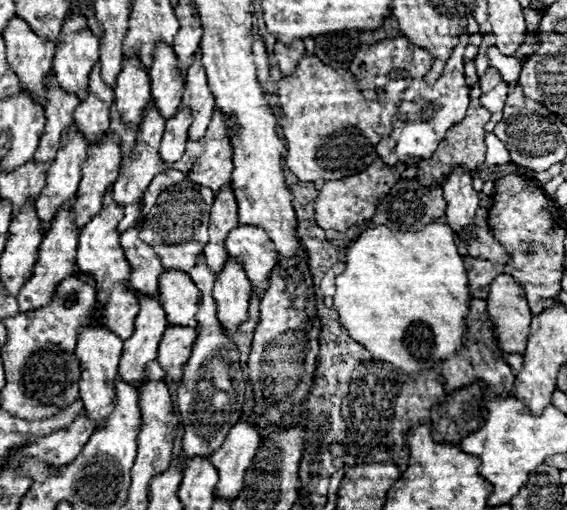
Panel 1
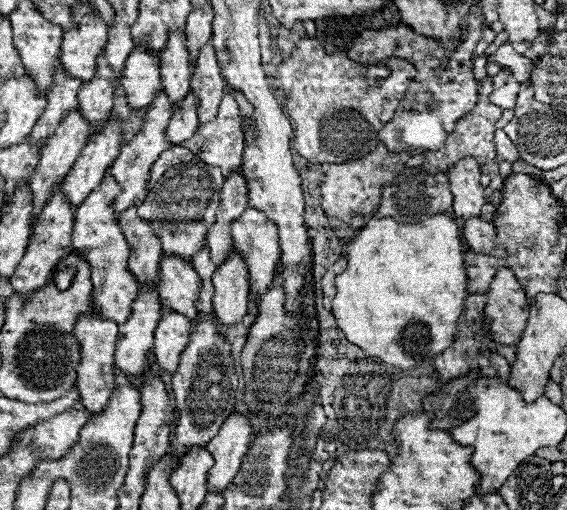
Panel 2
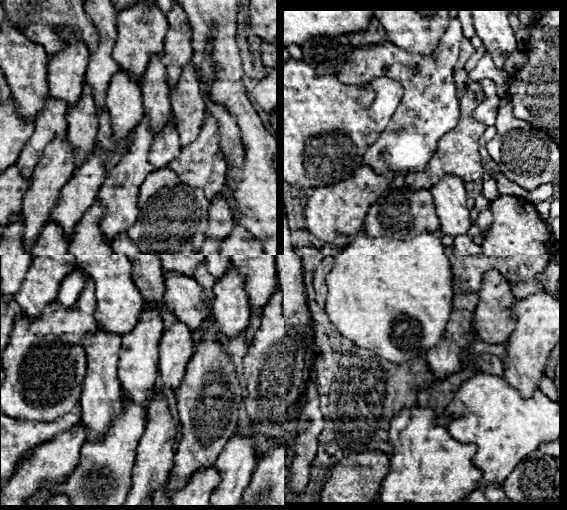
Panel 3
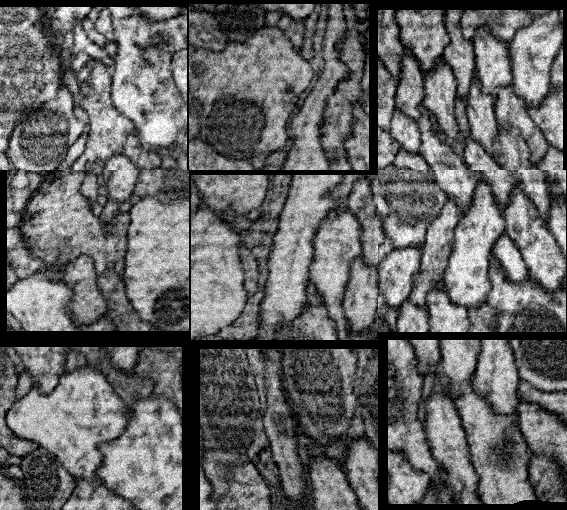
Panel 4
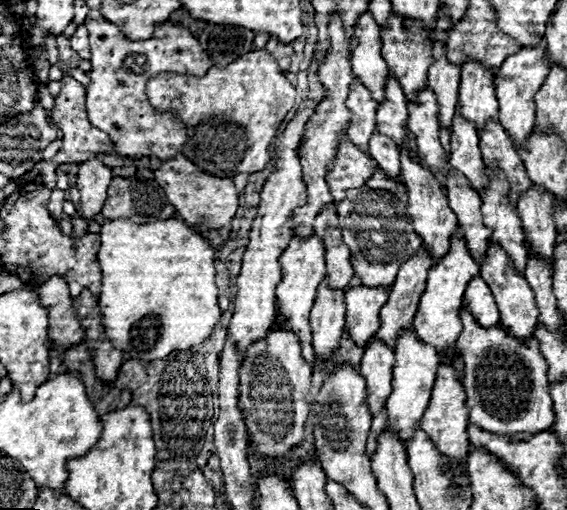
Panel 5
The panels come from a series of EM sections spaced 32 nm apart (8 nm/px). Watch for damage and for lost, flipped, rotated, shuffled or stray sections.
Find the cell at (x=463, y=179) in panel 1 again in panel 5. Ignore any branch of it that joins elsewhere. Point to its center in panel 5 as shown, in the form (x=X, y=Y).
(x=94, y=175)

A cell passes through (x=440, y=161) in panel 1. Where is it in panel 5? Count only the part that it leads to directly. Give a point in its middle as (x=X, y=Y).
(x=80, y=141)

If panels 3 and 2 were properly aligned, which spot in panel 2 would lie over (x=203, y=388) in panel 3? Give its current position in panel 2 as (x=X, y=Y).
(x=198, y=376)

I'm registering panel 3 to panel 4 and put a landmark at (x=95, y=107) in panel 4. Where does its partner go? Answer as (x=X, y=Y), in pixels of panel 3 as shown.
(x=473, y=128)

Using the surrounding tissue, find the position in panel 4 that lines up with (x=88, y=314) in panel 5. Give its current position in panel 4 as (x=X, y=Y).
(x=114, y=287)

